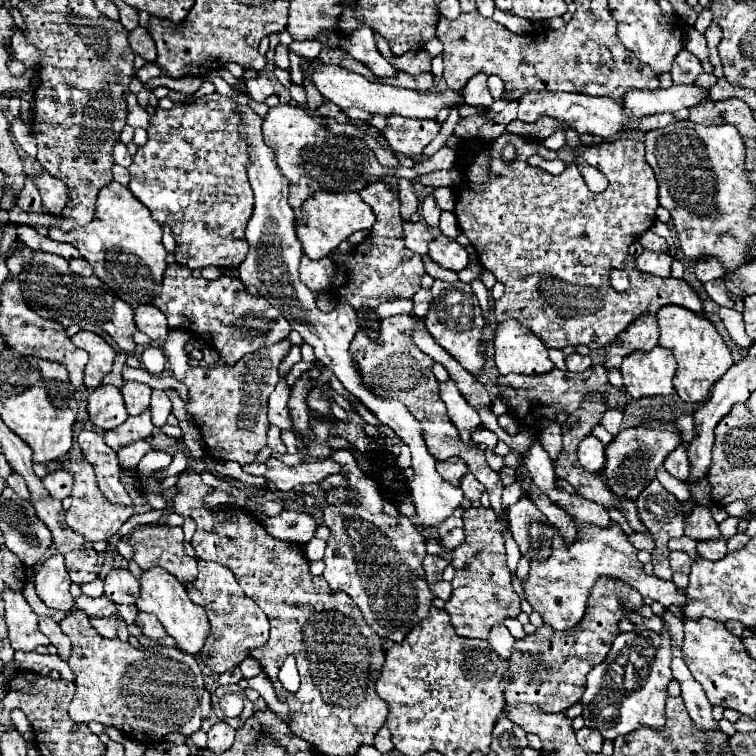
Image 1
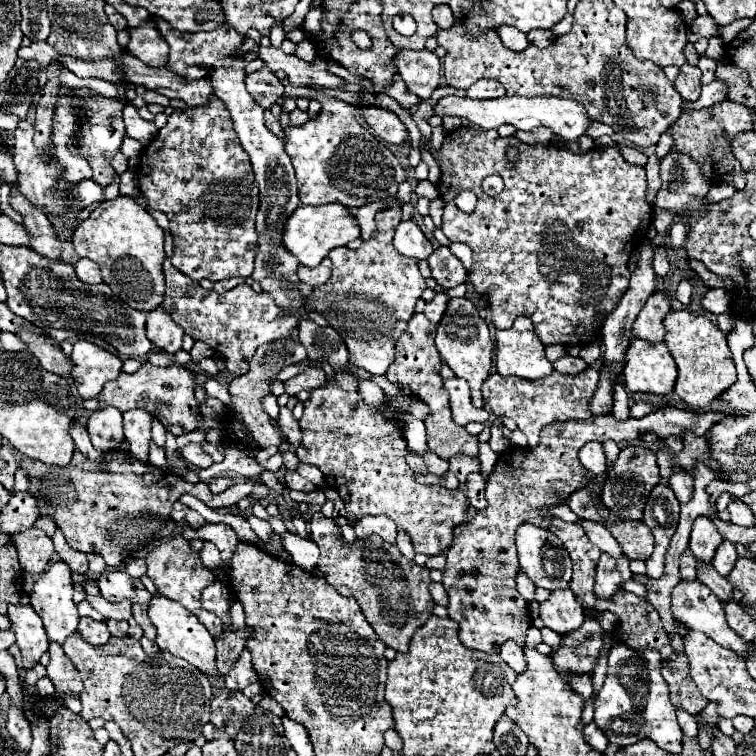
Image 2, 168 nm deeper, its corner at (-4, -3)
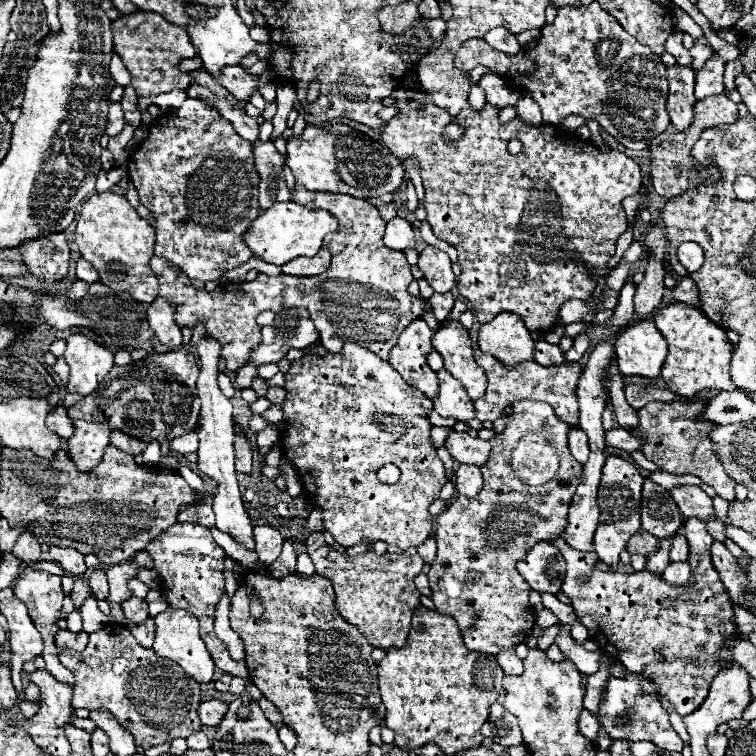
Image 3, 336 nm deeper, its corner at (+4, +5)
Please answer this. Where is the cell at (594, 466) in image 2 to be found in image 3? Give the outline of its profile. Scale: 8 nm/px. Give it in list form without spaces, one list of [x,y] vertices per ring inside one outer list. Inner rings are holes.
[[[573,427],[569,431],[569,449],[573,453],[573,457],[583,465],[587,463],[589,457],[589,443],[587,443],[587,435],[583,435],[583,429]]]

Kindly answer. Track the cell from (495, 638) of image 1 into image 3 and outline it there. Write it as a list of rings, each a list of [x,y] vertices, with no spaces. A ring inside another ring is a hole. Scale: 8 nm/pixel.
[[[507,649],[507,651],[501,651],[497,655],[497,663],[501,665],[501,669],[509,675],[521,675],[523,673],[523,661],[517,657],[515,649]]]

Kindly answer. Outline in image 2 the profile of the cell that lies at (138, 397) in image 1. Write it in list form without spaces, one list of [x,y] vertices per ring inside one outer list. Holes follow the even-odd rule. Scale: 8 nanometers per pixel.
[[[127,411],[123,413],[123,429],[129,453],[147,463],[151,445],[151,415],[147,411]]]

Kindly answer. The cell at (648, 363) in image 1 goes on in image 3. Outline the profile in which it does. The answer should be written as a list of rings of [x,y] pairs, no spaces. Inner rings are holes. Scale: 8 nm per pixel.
[[[643,319],[615,341],[615,361],[623,377],[641,375],[655,379],[661,375],[667,355],[667,341],[655,327],[653,319]]]

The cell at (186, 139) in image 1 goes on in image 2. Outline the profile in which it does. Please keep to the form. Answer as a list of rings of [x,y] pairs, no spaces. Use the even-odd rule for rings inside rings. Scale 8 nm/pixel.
[[[213,95],[207,107],[173,111],[167,125],[159,129],[157,137],[145,147],[139,171],[139,189],[147,205],[163,211],[169,219],[169,231],[173,235],[173,255],[169,257],[171,265],[193,281],[209,279],[213,283],[231,277],[249,277],[253,273],[253,259],[259,251],[259,237],[255,231],[259,189],[255,187],[255,177],[251,175],[251,161],[231,127],[231,117],[227,115],[221,99]]]

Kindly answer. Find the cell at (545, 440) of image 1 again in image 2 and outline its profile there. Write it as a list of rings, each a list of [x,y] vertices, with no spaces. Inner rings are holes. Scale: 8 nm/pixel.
[[[665,407],[665,409],[657,409],[657,411],[649,413],[643,419],[629,417],[627,421],[617,421],[611,415],[599,415],[599,417],[591,417],[591,419],[585,419],[585,421],[583,419],[567,419],[567,421],[545,425],[541,429],[539,445],[535,449],[509,447],[505,453],[501,453],[499,461],[495,463],[495,469],[493,469],[491,477],[487,477],[485,493],[487,493],[487,503],[489,505],[487,505],[487,509],[477,511],[477,515],[471,521],[461,523],[459,527],[455,527],[453,543],[447,549],[447,567],[443,571],[443,581],[441,581],[443,587],[447,589],[447,595],[449,595],[449,605],[447,605],[449,617],[459,623],[459,639],[465,643],[465,647],[485,651],[485,653],[499,653],[499,647],[505,641],[515,641],[517,645],[523,647],[527,629],[531,627],[531,613],[527,609],[527,601],[515,589],[515,577],[519,573],[517,551],[515,551],[515,527],[519,527],[519,523],[523,523],[523,521],[529,521],[529,523],[535,523],[537,527],[547,529],[553,515],[541,517],[539,511],[543,507],[561,505],[573,491],[585,487],[589,473],[581,465],[577,453],[587,441],[615,439],[615,441],[621,443],[621,441],[633,441],[641,433],[647,433],[647,431],[657,433],[657,437],[661,437],[661,439],[665,439],[669,435],[679,435],[679,431],[691,431],[695,435],[705,435],[711,429],[711,425],[719,423],[719,419],[725,419],[725,415],[747,415],[747,413],[745,411],[695,413],[695,411],[675,409],[675,407]]]

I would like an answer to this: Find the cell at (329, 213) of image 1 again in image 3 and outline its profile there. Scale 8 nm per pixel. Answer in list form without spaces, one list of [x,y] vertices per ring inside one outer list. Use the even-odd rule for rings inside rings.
[[[295,201],[285,203],[273,203],[267,211],[263,211],[253,227],[249,229],[249,235],[245,235],[245,243],[253,251],[253,255],[261,257],[267,263],[273,265],[285,265],[287,261],[295,257],[313,257],[323,243],[323,237],[327,233],[335,233],[339,229],[339,221],[335,215],[331,215],[325,209],[309,209]]]

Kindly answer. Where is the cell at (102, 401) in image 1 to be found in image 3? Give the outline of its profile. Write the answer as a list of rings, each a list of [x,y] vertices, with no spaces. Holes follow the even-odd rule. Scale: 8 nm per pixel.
[[[107,419],[103,421],[75,421],[75,435],[69,439],[69,455],[75,459],[77,467],[91,471],[99,463],[105,447],[109,445],[111,427]]]

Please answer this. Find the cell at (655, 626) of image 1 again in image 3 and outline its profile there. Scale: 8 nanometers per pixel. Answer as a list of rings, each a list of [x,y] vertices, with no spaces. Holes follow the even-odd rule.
[[[691,517],[685,521],[683,533],[689,541],[689,565],[693,575],[690,584],[681,587],[673,587],[662,578],[651,575],[645,570],[632,574],[599,571],[591,553],[573,549],[565,541],[563,533],[555,537],[553,545],[559,547],[559,551],[563,553],[567,561],[567,575],[561,585],[561,591],[571,599],[571,605],[577,611],[581,623],[589,629],[589,637],[599,643],[601,651],[607,657],[615,661],[619,659],[633,673],[643,673],[651,677],[651,681],[657,683],[661,695],[667,697],[667,701],[675,707],[675,711],[679,715],[689,715],[703,703],[703,699],[707,697],[711,679],[719,673],[719,667],[715,667],[715,663],[699,663],[699,667],[695,667],[691,659],[693,657],[715,659],[715,655],[723,655],[723,659],[731,659],[731,653],[723,651],[721,641],[723,641],[723,635],[735,635],[737,631],[735,631],[735,625],[731,623],[731,609],[733,609],[731,599],[711,563],[711,545],[715,539],[709,535],[705,523],[697,517]]]

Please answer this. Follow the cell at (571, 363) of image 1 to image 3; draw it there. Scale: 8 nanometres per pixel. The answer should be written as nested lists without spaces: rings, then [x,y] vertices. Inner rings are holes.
[[[539,339],[535,343],[535,361],[541,363],[541,365],[561,365],[565,363],[565,353],[557,347],[557,345],[551,345],[543,339]]]

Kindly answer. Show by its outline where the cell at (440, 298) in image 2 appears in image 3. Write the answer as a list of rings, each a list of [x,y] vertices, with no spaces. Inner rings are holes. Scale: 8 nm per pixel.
[[[433,293],[427,301],[429,301],[429,305],[431,305],[431,309],[433,309],[435,317],[437,317],[437,321],[447,319],[447,315],[453,309],[453,303],[455,303],[455,299],[453,299],[451,293]]]

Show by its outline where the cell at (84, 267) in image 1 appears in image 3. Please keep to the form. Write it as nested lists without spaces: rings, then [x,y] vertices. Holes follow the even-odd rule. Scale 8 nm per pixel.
[[[79,259],[79,261],[77,261],[77,265],[75,265],[75,275],[77,275],[81,281],[87,281],[87,283],[95,283],[95,281],[99,279],[95,267],[91,267],[91,263],[87,263],[85,259]]]

